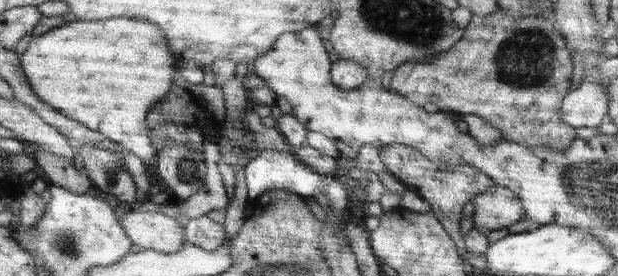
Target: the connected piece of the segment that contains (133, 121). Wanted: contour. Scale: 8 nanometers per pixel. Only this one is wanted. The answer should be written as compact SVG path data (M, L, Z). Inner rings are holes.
M125 17L83 23L77 21L33 39L20 57L19 65L41 103L47 103L51 105L50 108L55 107L65 113L69 119L102 133L107 139L134 153L145 164L157 154L147 136L149 129L145 127L145 120L149 110L163 102L169 94L177 71L169 43L165 41L165 35L161 33L161 29L157 29L157 25Z

